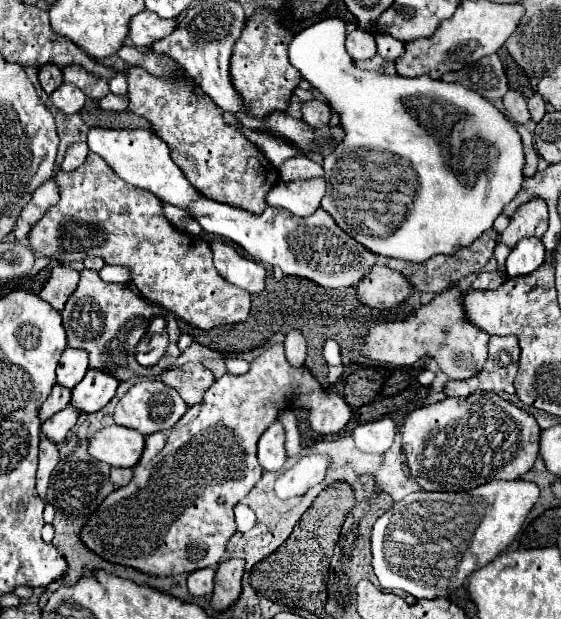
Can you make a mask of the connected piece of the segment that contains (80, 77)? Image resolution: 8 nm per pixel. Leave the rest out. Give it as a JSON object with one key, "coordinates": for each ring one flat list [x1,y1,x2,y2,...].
{"coordinates":[[70,65,70,67,64,67,62,71,64,71,64,81,76,85,90,99,102,99,108,93,108,81,92,77,82,67]]}

